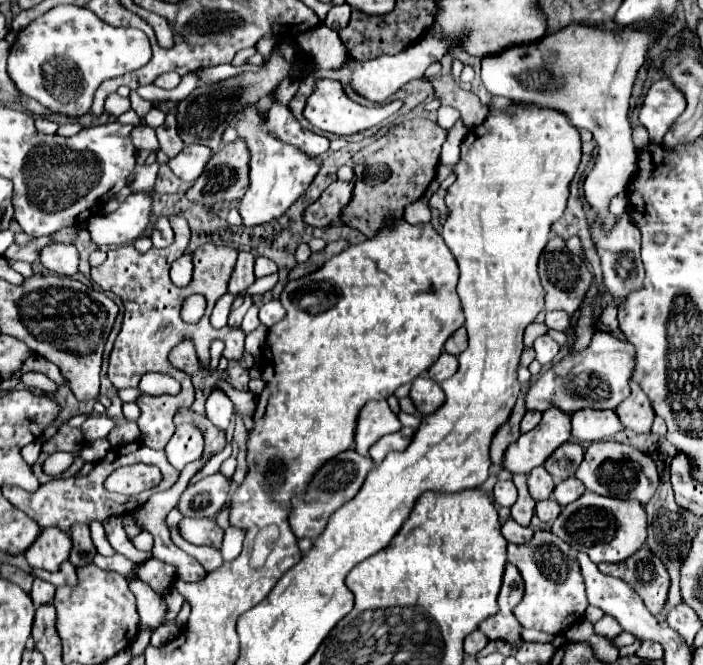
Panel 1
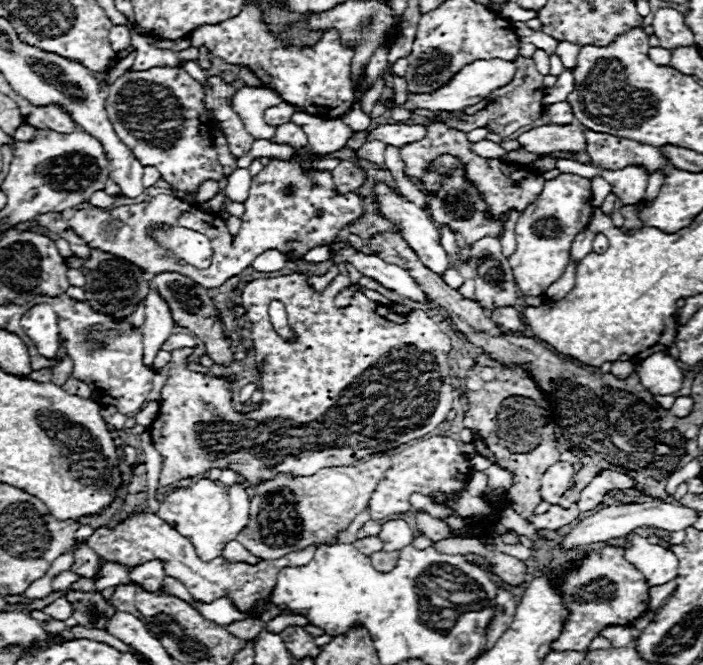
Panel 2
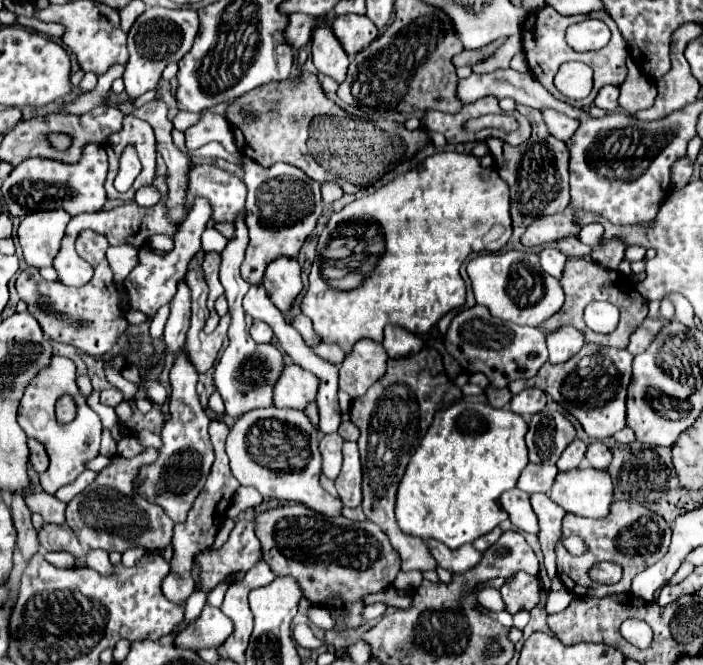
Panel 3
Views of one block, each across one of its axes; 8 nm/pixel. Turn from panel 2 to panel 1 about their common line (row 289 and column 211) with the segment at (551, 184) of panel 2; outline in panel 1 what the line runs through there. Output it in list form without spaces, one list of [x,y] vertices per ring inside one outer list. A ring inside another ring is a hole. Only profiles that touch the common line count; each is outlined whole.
[[[182,518],[178,528],[180,528],[182,538],[196,546],[208,544],[216,550],[220,550],[220,546],[222,546],[224,530],[212,518]]]

